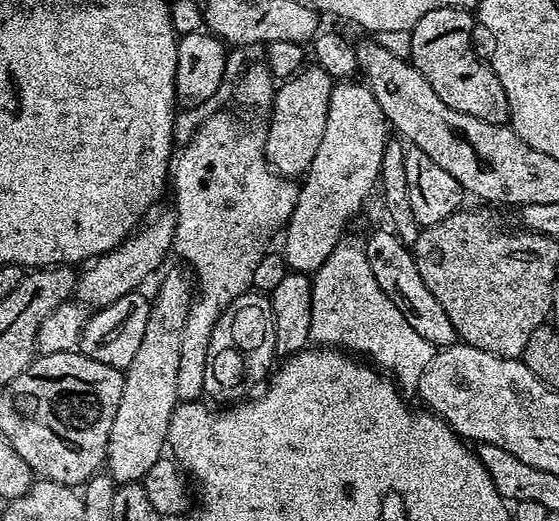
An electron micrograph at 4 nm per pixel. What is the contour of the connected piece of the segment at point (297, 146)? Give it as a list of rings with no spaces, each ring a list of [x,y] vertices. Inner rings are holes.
[[[310,64],[275,89],[273,105],[268,110],[270,126],[265,127],[266,160],[282,177],[294,180],[310,169],[324,137],[324,124],[328,124],[328,100],[335,85],[324,67]]]

